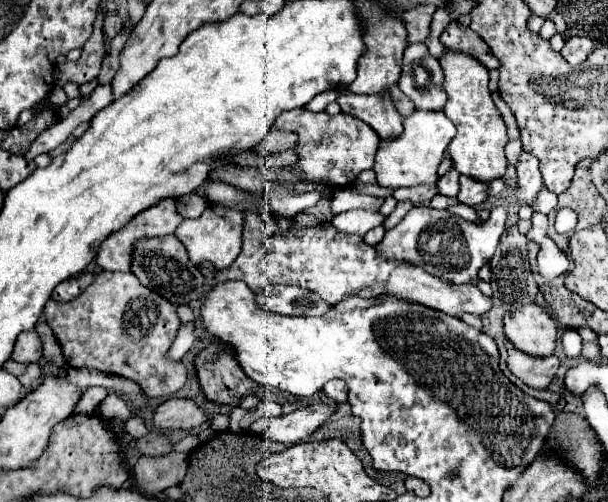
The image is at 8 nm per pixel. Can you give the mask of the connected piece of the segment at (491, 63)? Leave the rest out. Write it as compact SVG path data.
M457 21L447 25L447 29L441 33L439 41L449 51L459 51L459 53L475 57L487 69L499 69L499 61L491 55L487 43L483 43L483 39L475 31L471 31L469 27L459 25Z

